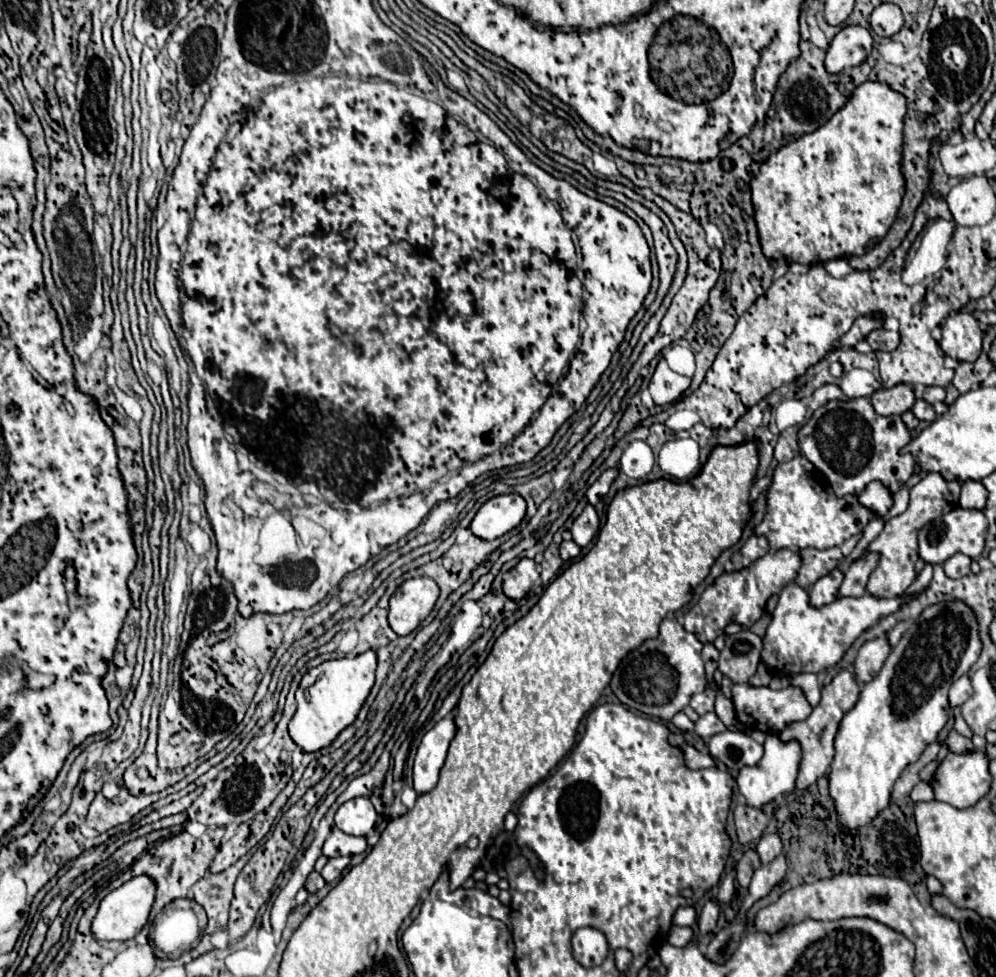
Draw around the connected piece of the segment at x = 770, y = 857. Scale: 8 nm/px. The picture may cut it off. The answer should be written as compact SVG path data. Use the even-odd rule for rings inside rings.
M765 834L757 844L757 854L763 864L771 864L781 854L781 848L783 844L777 834Z

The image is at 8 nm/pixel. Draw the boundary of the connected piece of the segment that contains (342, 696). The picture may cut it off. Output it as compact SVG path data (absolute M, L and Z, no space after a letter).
M375 650L363 652L355 658L337 658L311 668L297 690L297 712L289 722L289 734L305 752L327 748L349 724L355 722L363 702L367 700L377 670Z

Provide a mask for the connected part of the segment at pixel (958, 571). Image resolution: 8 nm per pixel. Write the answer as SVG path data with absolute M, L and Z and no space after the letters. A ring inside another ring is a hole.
M955 554L955 556L951 556L951 558L943 564L943 568L945 568L945 574L947 574L949 578L963 578L963 576L969 574L969 564L971 564L969 556L965 556L965 554Z

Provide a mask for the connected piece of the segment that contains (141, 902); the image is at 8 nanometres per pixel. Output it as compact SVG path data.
M137 876L129 882L125 882L123 886L119 886L117 890L109 892L101 900L99 912L91 924L91 932L95 934L95 938L97 940L129 940L129 938L137 936L149 920L155 892L157 892L157 884L153 884L151 876Z

